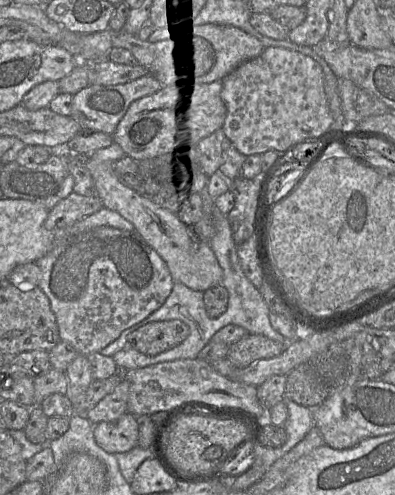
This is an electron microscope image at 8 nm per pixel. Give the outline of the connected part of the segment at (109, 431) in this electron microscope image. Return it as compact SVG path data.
M131 413L114 421L94 424L93 434L97 445L109 454L128 452L138 446L139 428Z

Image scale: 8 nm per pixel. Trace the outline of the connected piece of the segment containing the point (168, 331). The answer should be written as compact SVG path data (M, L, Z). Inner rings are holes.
M181 320L149 322L131 332L124 348L155 356L181 344L189 335L189 327Z

